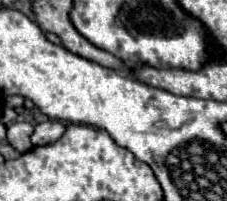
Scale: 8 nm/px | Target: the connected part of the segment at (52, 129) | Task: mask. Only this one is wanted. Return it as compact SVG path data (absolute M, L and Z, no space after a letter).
M44 121L44 123L38 123L34 127L34 133L32 133L32 143L34 145L50 145L54 141L58 141L64 133L64 125L58 123L58 121Z

